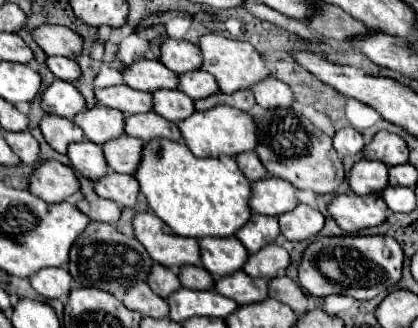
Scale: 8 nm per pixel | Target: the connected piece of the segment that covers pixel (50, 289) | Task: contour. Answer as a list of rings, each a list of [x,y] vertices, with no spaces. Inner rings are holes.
[[[44,268],[30,278],[30,284],[46,300],[64,300],[72,290],[72,276],[66,268]]]

